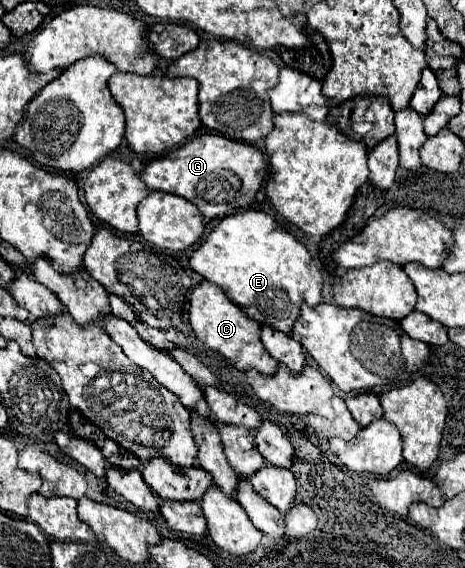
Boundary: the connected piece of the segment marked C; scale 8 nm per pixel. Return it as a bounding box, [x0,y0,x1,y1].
[189,280,279,374]

